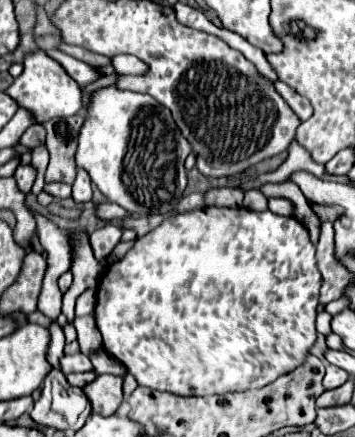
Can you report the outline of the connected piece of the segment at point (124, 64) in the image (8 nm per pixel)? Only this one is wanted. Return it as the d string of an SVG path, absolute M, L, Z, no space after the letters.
M120 54L120 56L114 56L110 62L112 62L116 74L144 74L146 72L146 64L142 64L134 56Z

